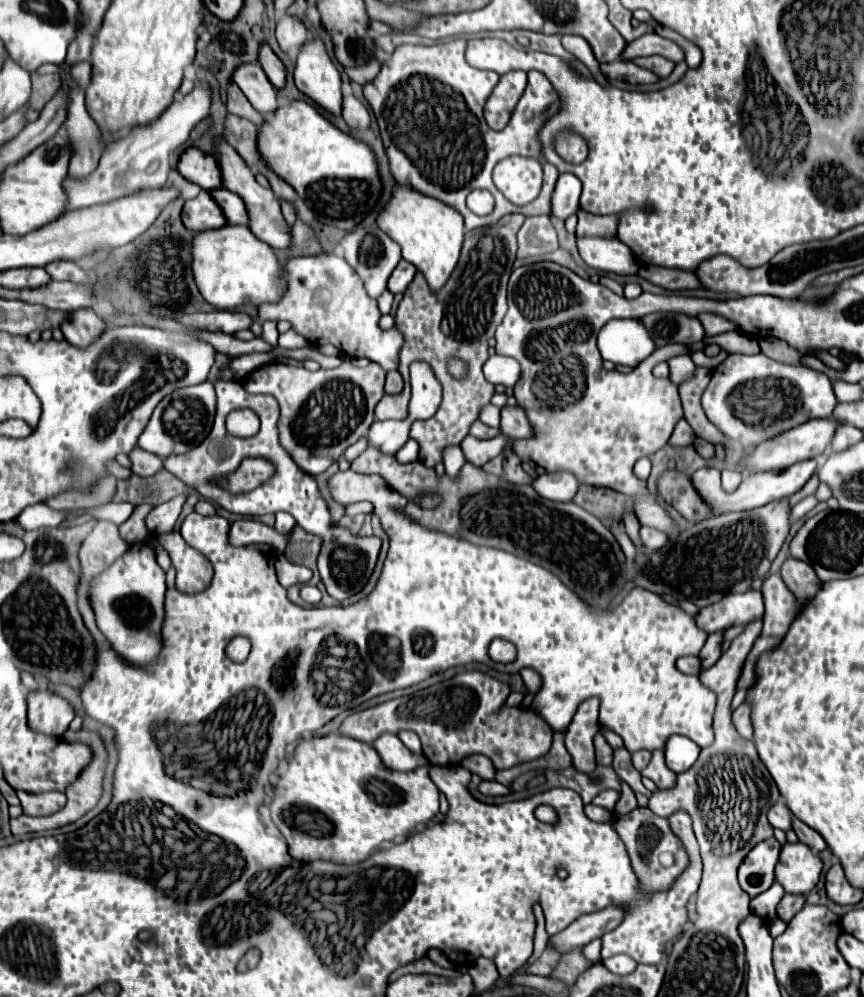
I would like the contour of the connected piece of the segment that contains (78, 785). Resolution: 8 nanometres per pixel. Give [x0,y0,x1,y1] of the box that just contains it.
[41,730,107,830]

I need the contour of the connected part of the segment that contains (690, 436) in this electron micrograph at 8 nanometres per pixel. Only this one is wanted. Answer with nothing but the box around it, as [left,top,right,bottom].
[669,420,695,446]

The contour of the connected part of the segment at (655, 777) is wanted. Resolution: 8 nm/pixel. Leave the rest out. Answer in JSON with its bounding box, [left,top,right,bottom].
[641,750,677,790]

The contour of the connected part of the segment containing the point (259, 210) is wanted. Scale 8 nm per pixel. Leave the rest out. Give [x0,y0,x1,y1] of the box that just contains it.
[215,138,291,250]

